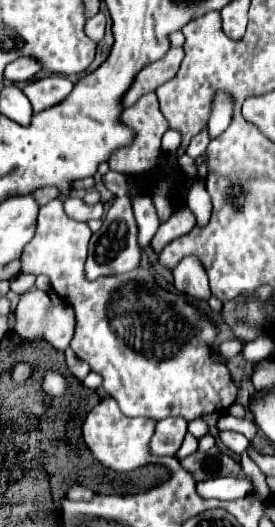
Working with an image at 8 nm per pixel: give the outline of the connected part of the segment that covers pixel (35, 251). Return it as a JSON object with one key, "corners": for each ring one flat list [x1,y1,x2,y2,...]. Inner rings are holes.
{"corners":[[53,199,51,203,41,207,37,233,33,241,27,243,23,249,21,255,23,273,47,275,53,291,59,293,61,299,73,307,77,327,71,341,71,349,79,359,89,363,91,371,103,377,105,391,117,399,121,411,127,417,143,415,161,421,169,415,177,415,191,421,233,405,237,397,237,387,231,379,229,369,223,363,211,359,211,351,219,335,219,329,207,317,207,313,201,307,195,307,193,299,187,299,187,295,171,293,159,287,149,267,137,267,135,271,129,271,125,275,101,277,95,283,87,281,84,267,89,239,91,239,89,225,69,219,67,213,63,211,63,201],[119,335,131,335,133,345,143,347,131,347,127,339]]}

